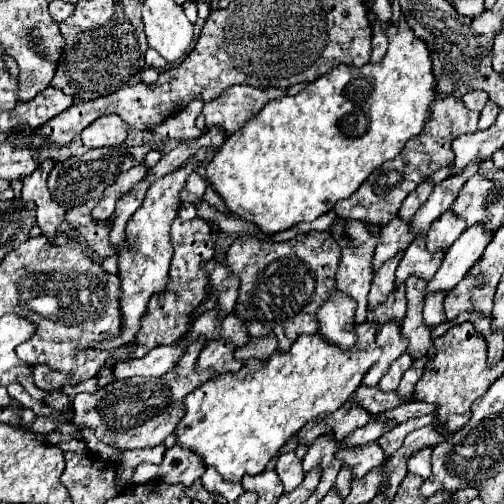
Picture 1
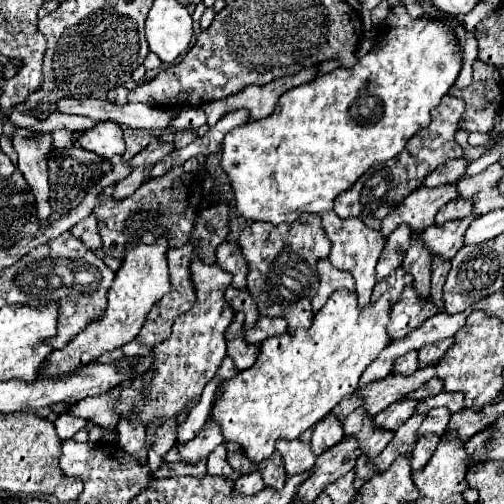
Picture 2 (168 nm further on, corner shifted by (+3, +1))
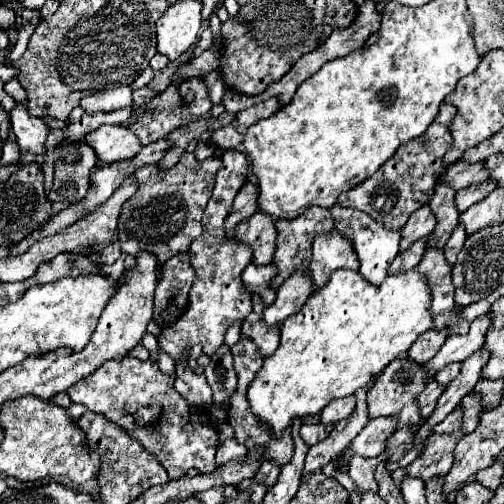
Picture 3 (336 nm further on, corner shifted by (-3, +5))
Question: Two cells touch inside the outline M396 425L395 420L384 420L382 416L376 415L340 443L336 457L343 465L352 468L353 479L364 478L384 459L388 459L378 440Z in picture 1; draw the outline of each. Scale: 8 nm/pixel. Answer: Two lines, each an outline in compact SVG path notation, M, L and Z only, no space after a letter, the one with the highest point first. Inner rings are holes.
M376 415L370 419L364 427L357 428L350 436L347 436L340 444L348 447L362 446L378 441L385 432L393 430L397 425L395 420L384 420L382 416Z
M378 441L362 446L348 447L339 445L336 457L345 466L352 468L353 479L361 479L380 465L384 459L388 459Z

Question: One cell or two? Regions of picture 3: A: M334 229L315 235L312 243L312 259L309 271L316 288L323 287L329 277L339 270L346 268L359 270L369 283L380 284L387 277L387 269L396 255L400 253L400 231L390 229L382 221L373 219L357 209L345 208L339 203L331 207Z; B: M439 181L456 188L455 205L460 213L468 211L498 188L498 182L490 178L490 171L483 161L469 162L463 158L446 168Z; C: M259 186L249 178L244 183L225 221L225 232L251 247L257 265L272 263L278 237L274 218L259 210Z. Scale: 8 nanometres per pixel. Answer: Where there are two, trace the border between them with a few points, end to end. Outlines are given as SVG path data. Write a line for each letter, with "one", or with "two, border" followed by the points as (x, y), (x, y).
A: two, border (334, 228), (336, 227), (352, 241), (354, 253), (359, 261), (358, 269)
B: two, border (490, 178), (471, 183), (457, 190)
C: two, border (258, 210), (243, 218), (236, 225), (234, 237)

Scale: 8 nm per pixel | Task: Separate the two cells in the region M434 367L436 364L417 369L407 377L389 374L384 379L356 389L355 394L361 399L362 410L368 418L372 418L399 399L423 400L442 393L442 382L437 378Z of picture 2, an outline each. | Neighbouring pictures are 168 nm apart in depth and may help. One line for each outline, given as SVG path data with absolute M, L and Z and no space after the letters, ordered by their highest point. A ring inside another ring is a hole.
M436 364L424 369L417 369L413 375L407 377L389 374L384 379L356 389L355 394L358 399L361 399L362 410L365 411L368 418L374 417L377 412L404 398L404 395L408 395L411 391L419 389L426 381L435 377L434 367Z
M437 376L426 381L425 384L421 385L419 389L415 389L415 391L411 391L408 395L404 395L406 399L412 400L423 400L433 397L438 393L442 393L442 382L441 379L437 378Z

